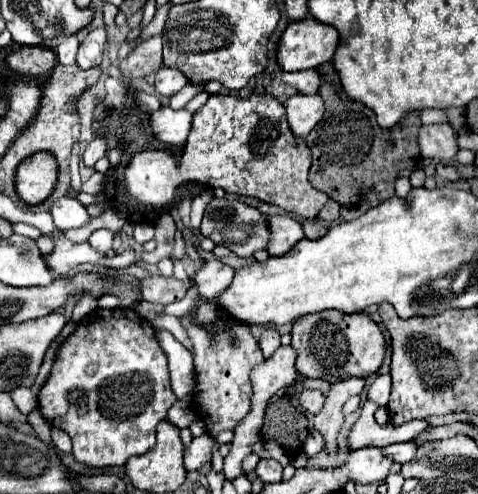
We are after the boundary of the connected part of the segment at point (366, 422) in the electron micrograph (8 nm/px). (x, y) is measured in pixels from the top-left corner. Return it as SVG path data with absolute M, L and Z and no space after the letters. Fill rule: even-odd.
M366 399L366 405L362 407L362 417L356 421L356 425L348 431L348 439L346 445L350 451L362 449L362 447L382 447L382 445L390 445L390 443L402 443L402 441L412 441L412 437L416 437L416 433L422 433L428 423L422 421L408 421L404 425L378 425L374 421L374 411L380 405Z

